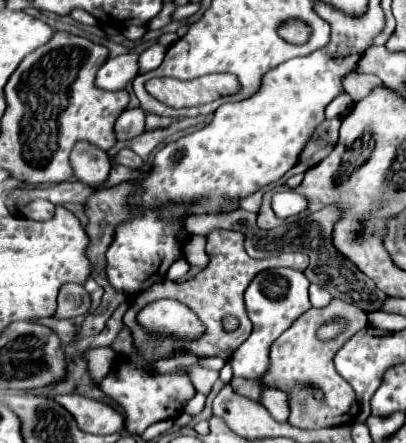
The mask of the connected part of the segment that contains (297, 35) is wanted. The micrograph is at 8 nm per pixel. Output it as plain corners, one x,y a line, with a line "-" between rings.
291,22
291,24
287,24
287,26
281,28
281,36
285,40
289,40
289,42
297,42
301,38
307,38
309,30
301,22

